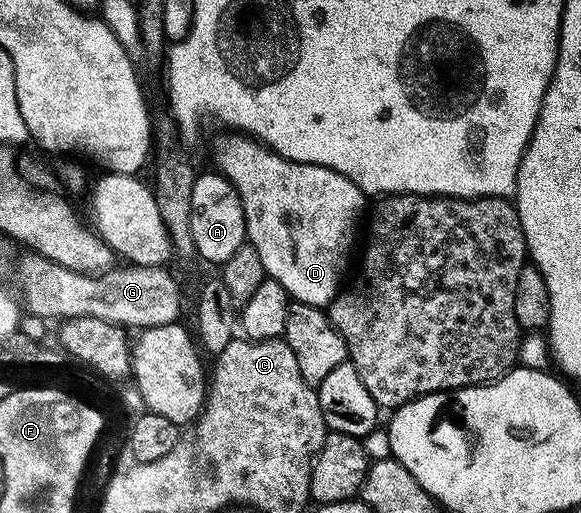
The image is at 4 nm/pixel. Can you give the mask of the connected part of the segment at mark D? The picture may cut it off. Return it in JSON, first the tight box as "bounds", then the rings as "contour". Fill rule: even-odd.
{"bounds":[212,132,366,307],"contour":[[[239,132],[227,134],[212,149],[215,168],[238,191],[248,232],[247,244],[258,251],[265,274],[282,283],[292,301],[327,307],[342,288],[340,276],[348,265],[352,253],[352,240],[356,237],[356,224],[364,209],[366,195],[346,175],[321,165],[298,163],[273,153],[267,145]]]}

